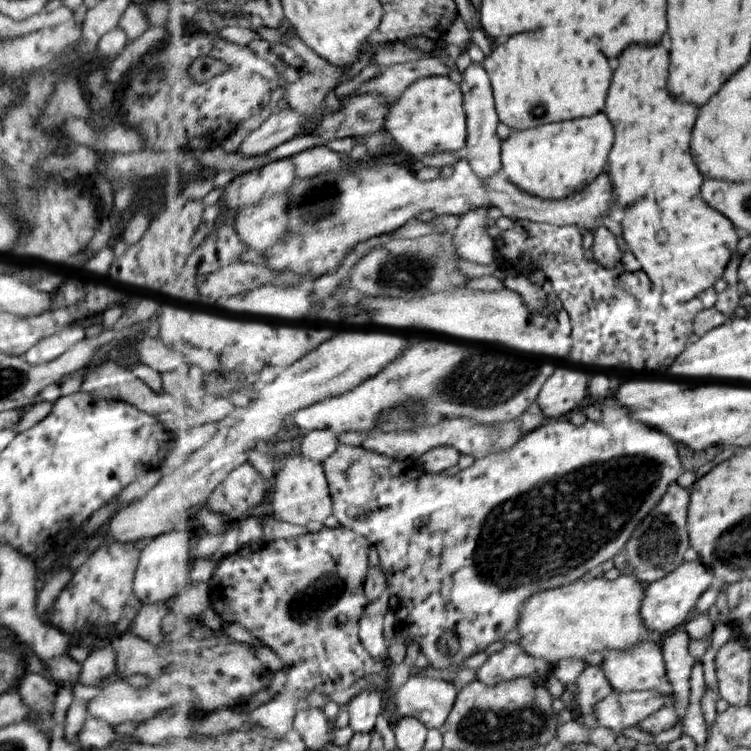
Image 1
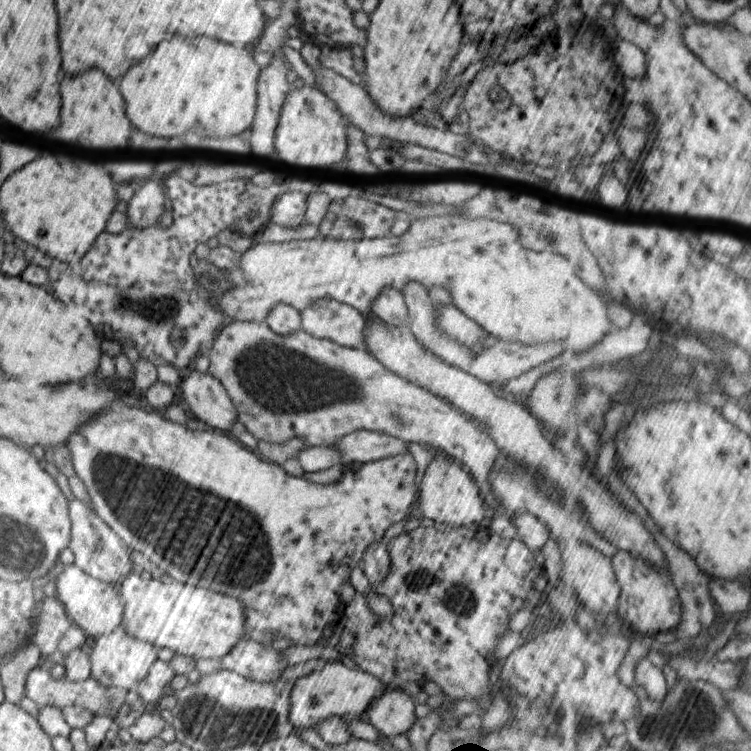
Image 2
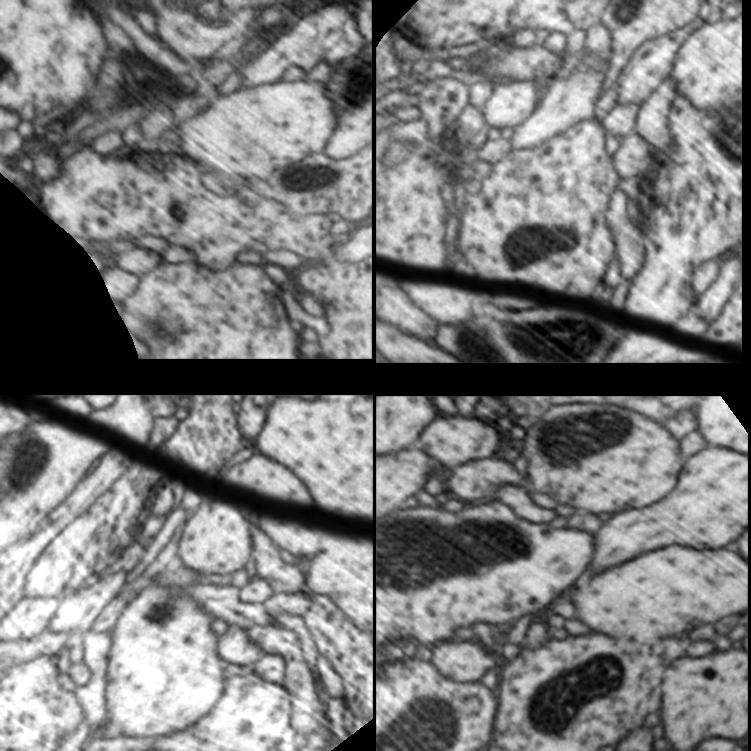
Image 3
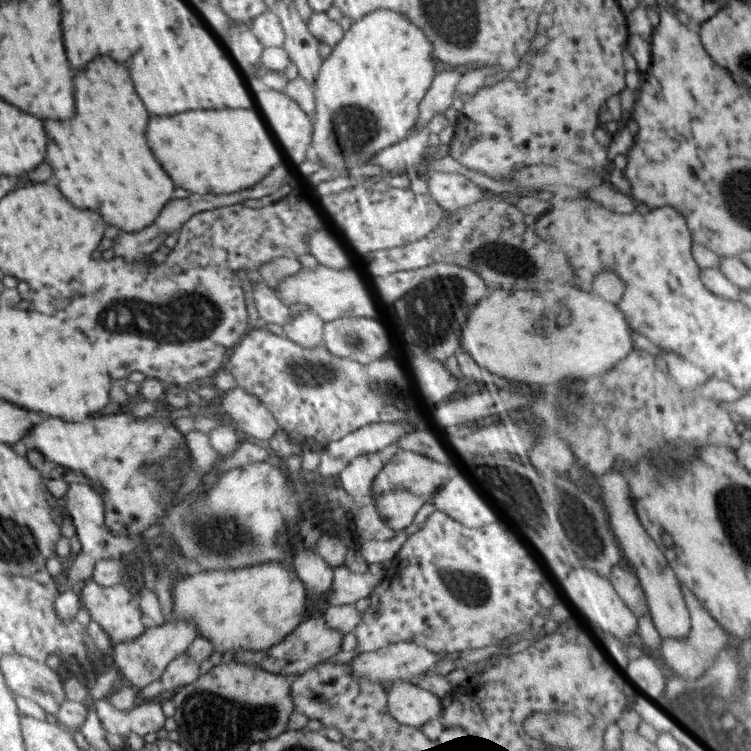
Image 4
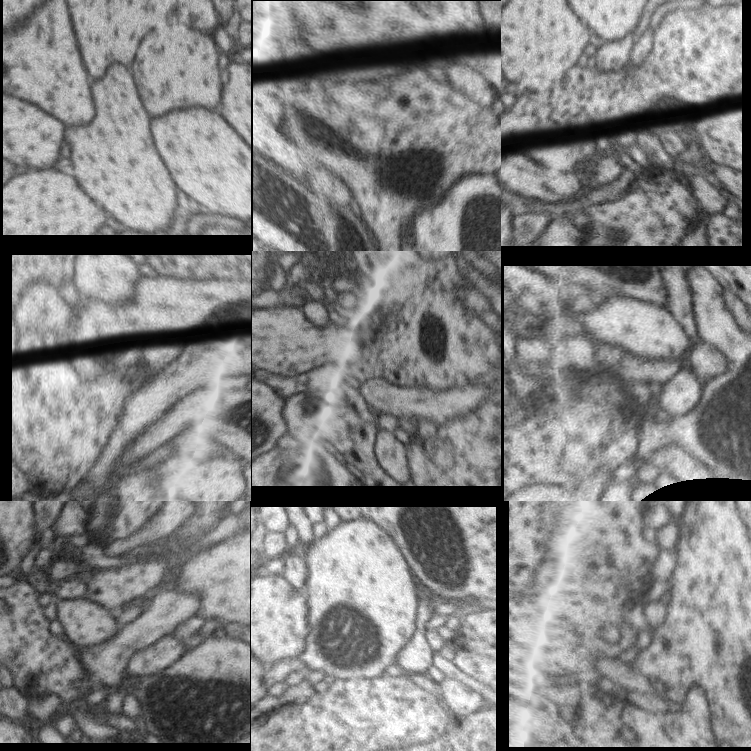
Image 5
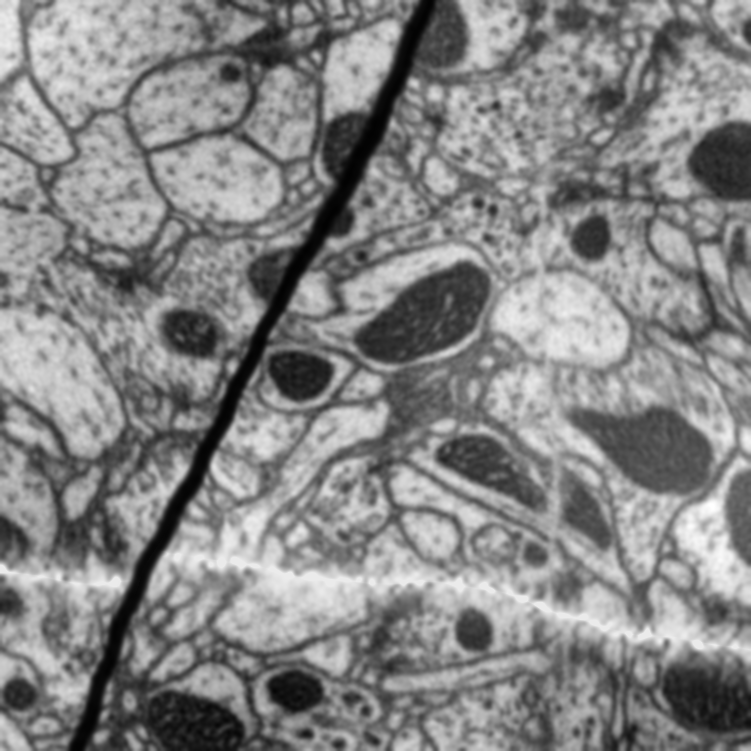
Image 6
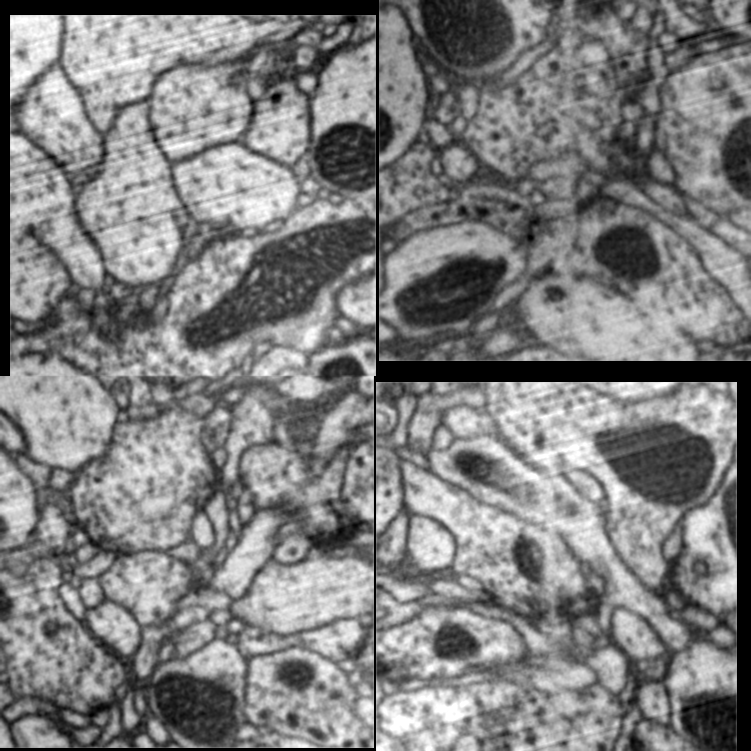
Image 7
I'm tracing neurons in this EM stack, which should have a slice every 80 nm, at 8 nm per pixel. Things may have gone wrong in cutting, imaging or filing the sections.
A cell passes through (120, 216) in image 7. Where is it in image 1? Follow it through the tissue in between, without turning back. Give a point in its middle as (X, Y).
(652, 149)

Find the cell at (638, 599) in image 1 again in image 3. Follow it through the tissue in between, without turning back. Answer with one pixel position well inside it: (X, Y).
(718, 57)

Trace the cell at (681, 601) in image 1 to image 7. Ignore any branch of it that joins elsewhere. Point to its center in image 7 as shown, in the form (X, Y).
(108, 621)

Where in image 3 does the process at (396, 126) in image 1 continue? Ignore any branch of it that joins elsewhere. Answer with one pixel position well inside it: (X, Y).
(216, 536)

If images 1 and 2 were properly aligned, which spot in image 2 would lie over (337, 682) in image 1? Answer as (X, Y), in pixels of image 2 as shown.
(420, 674)

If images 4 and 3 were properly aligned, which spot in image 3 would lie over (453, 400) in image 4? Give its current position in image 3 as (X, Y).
(280, 40)

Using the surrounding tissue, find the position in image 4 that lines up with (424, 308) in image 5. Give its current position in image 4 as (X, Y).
(461, 572)

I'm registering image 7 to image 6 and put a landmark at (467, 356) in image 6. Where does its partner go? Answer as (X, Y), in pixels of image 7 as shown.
(482, 340)

